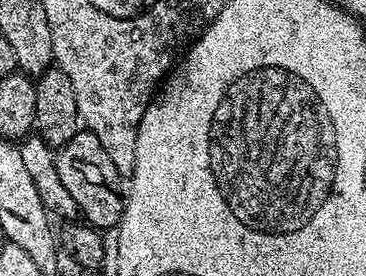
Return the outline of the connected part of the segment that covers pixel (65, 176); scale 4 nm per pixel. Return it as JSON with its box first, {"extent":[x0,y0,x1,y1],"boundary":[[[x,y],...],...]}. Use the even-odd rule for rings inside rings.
{"extent":[54,130,126,230],"boundary":[[[78,130],[70,142],[55,149],[54,153],[58,177],[77,203],[79,215],[97,230],[115,229],[124,213],[126,192],[122,187],[122,177],[118,170],[114,170],[114,162],[110,162],[110,154],[106,154],[102,142],[98,142],[92,132]]]}

